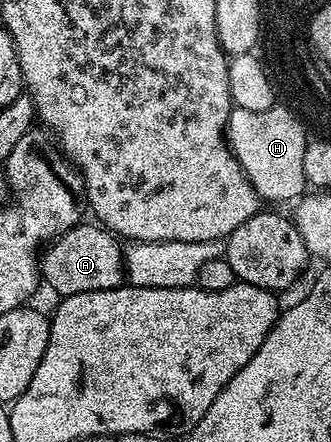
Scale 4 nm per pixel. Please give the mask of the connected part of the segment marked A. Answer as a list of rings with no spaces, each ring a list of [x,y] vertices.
[[[80,223],[68,233],[56,237],[42,250],[41,277],[60,298],[77,295],[85,291],[115,289],[124,284],[124,250],[112,234],[98,224]]]

